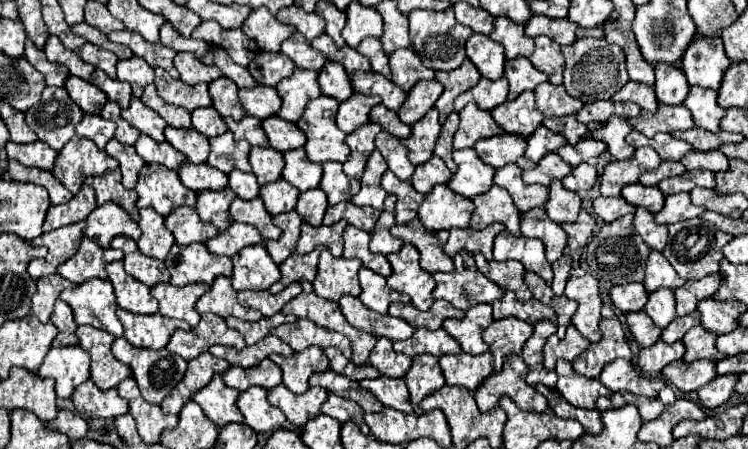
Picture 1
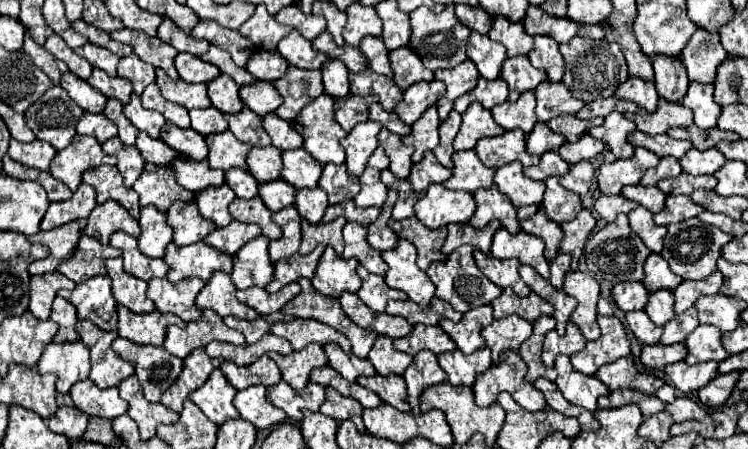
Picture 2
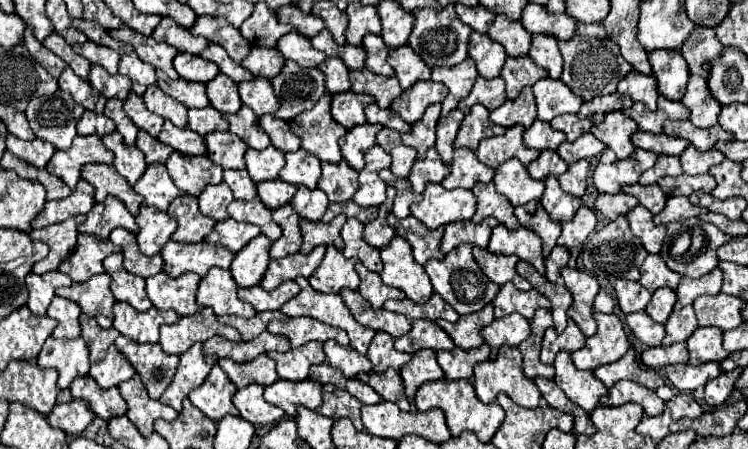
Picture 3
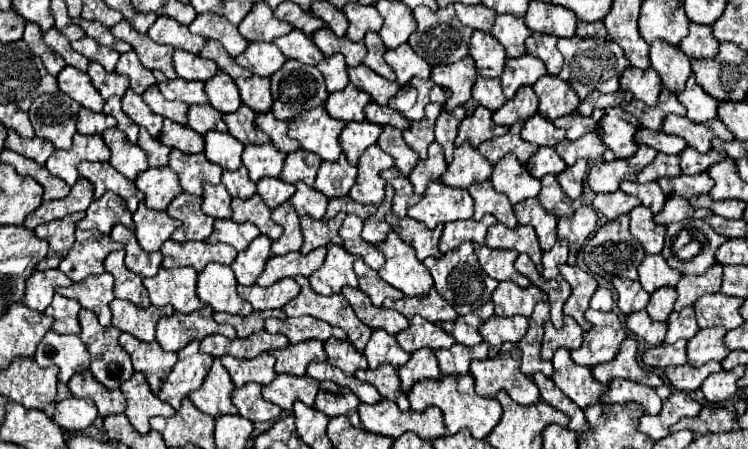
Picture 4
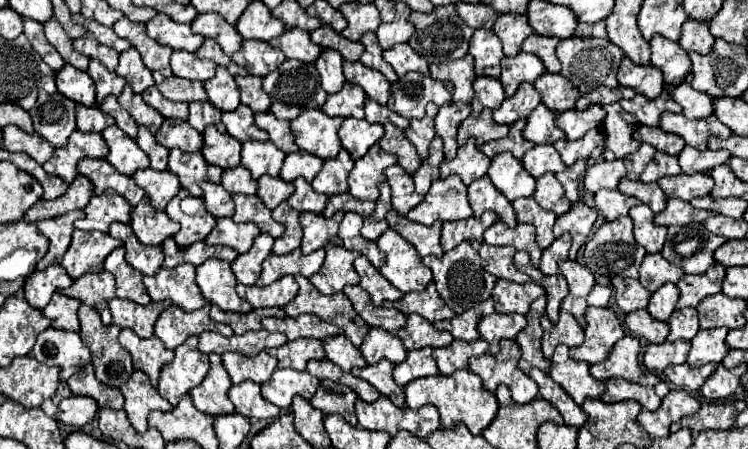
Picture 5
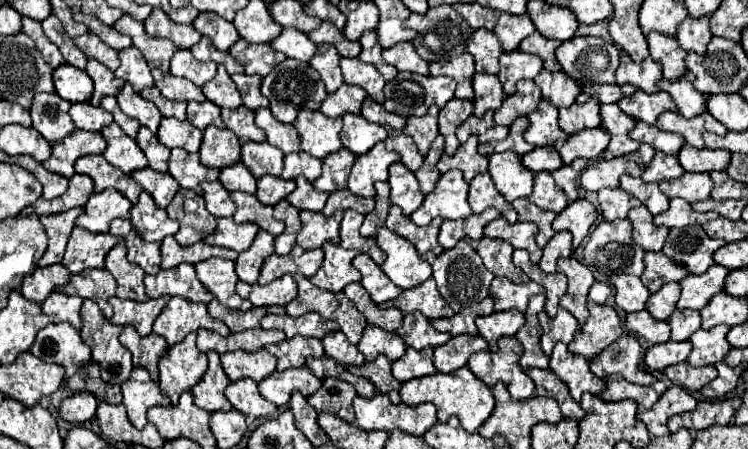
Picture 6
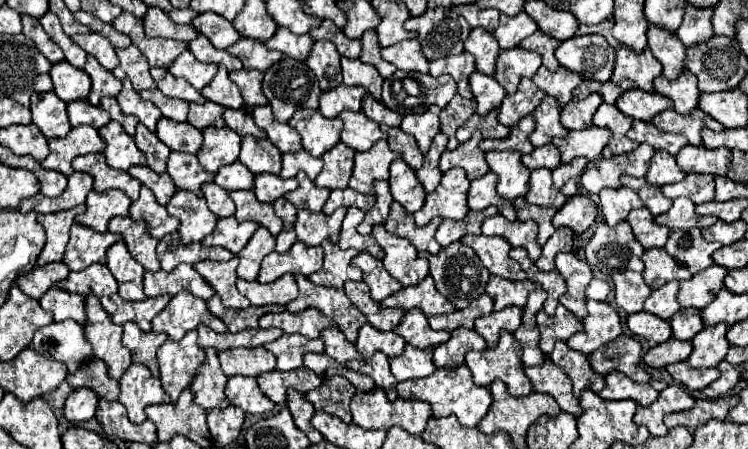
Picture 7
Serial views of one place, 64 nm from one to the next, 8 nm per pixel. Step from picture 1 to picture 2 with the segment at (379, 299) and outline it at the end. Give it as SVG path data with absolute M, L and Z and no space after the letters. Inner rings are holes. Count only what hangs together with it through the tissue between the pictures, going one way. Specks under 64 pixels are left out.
M358 266L358 274L362 278L362 288L358 290L358 296L362 298L362 302L372 308L374 312L384 312L386 308L386 302L390 298L394 300L408 300L408 296L400 290L394 290L394 288L388 288L384 278L378 276L378 274L370 274L368 270L364 270L362 266Z

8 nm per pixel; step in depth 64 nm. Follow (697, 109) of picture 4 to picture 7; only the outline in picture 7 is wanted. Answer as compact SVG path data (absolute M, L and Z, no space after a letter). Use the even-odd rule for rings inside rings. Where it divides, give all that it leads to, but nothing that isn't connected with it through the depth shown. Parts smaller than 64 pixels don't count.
M684 70L676 80L666 80L666 76L658 76L654 80L654 90L668 96L674 102L674 110L680 114L688 114L698 106L698 80L688 70Z

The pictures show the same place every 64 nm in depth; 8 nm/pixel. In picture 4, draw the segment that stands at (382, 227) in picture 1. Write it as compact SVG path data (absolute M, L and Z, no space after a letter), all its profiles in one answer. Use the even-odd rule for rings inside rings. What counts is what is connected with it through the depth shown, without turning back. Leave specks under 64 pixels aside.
M390 184L384 186L384 200L382 204L378 206L376 214L368 216L368 220L364 220L364 230L362 230L362 238L370 244L380 244L380 240L384 240L390 232L390 224L384 220L384 216L390 212L390 206L392 206L392 196L394 196L394 188Z

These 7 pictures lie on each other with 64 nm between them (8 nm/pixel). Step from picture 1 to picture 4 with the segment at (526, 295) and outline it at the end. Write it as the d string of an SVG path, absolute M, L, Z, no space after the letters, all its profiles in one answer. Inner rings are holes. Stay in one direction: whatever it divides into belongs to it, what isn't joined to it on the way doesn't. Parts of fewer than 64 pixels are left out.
M478 246L476 254L478 254L482 270L488 276L496 278L498 282L512 280L518 286L528 286L530 284L530 280L526 276L522 276L520 272L516 272L516 268L514 268L514 260L516 260L518 252L496 250L496 248L488 248L488 246Z

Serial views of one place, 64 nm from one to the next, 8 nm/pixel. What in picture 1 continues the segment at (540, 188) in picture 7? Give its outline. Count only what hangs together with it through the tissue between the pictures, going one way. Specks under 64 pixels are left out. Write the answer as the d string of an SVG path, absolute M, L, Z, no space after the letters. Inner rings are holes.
M552 180L552 184L548 186L548 192L550 194L548 194L544 208L550 220L554 220L556 224L574 222L580 212L580 204L582 204L580 196L576 192L566 190L560 180Z

